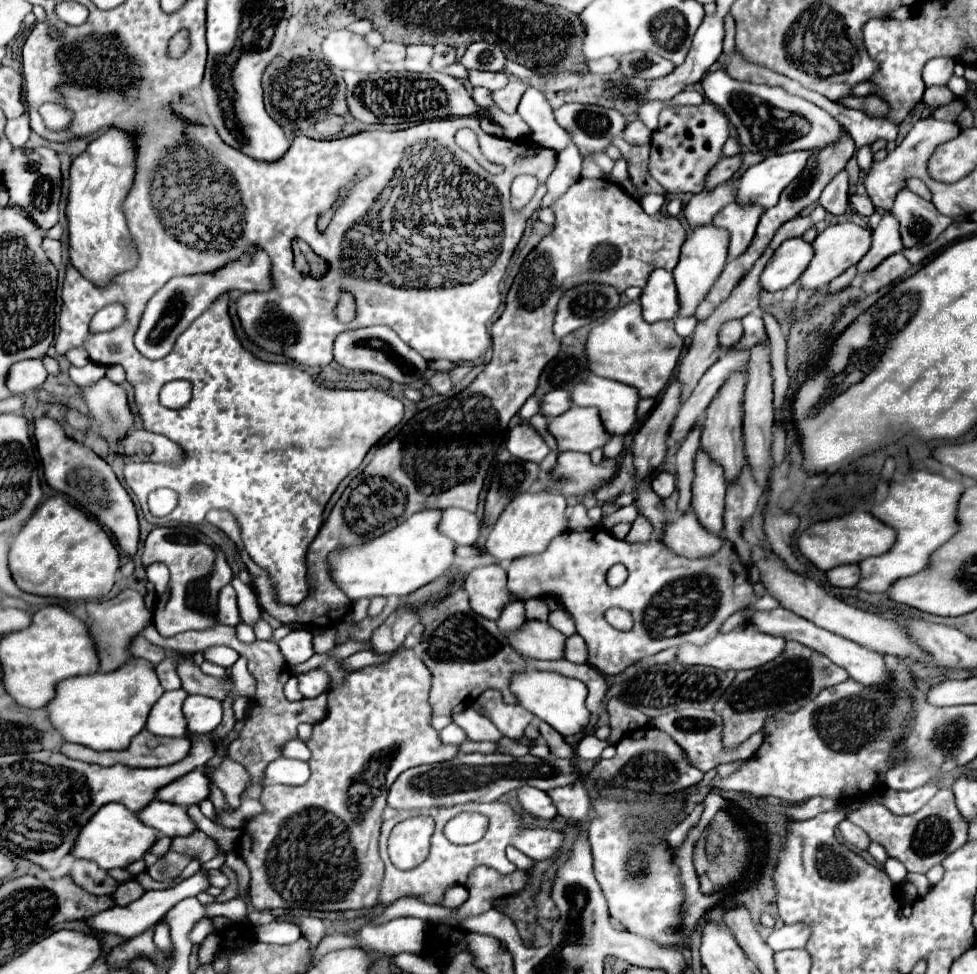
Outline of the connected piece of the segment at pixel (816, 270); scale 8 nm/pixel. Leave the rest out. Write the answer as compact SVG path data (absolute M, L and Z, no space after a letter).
M853 222L835 224L835 226L825 228L815 238L813 246L815 246L815 256L813 256L811 264L807 266L807 272L799 278L799 284L803 288L809 288L809 290L823 288L825 284L829 284L829 280L833 280L835 276L845 272L849 266L855 266L871 248L871 230L863 228L863 226L857 226Z

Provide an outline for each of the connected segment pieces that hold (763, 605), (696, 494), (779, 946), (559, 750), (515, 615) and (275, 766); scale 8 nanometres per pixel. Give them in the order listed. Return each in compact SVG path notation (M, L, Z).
M769 594L757 598L757 600L751 604L753 610L771 610L771 608L775 608L775 606L779 606L779 604L777 604L777 600L775 600L773 596L769 596Z
M699 448L697 450L697 458L695 458L695 480L693 480L693 502L691 508L695 512L695 516L701 520L701 524L705 528L709 528L709 532L719 534L725 538L723 534L723 506L725 506L725 490L727 490L727 482L723 476L723 468L709 458L709 454Z
M785 924L767 938L767 944L777 952L777 950L787 950L787 948L805 948L811 932L809 926L803 924Z
M539 722L539 732L541 732L541 736L545 738L549 750L551 750L555 756L563 756L563 758L569 758L569 760L573 762L573 748L565 742L565 738L563 738L559 732L555 732L555 730L553 730L549 724L545 724L545 722Z
M513 600L511 604L505 606L501 618L497 620L497 626L501 628L501 632L513 632L523 622L525 622L525 602Z
M277 758L269 768L265 770L269 784L289 784L299 786L309 780L309 764L293 758Z

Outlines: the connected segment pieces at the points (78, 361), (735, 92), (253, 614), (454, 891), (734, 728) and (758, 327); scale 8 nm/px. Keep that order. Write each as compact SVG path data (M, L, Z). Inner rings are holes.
M83 346L69 350L65 356L67 356L67 360L69 360L73 366L85 366L85 364L89 362L89 354L87 354L87 350L85 350Z
M713 72L701 80L701 86L705 96L715 106L719 106L729 122L737 128L739 144L751 152L759 152L765 158L793 150L825 148L829 144L835 144L845 134L841 124L833 120L833 116L829 116L825 110L799 96L789 96L781 88L737 82L731 80L725 72Z
M237 576L233 578L233 588L237 592L237 602L239 602L239 614L242 621L249 626L253 627L253 624L261 618L261 610L257 606L257 598L253 594L253 590L249 586L245 586Z
M453 886L445 892L445 900L443 900L443 906L449 906L449 908L455 908L455 906L461 906L465 900L469 898L469 890L465 886Z
M787 642L783 656L763 664L761 668L737 672L731 686L723 692L723 696L715 702L713 712L723 720L721 742L725 750L733 750L743 744L751 734L759 732L767 718L779 712L797 712L809 700L817 698L817 694L825 688L841 684L847 676L845 668L833 664L827 656L821 656L813 648L807 648L799 642Z
M757 312L745 316L741 320L743 324L743 336L739 342L735 342L731 348L723 348L725 352L729 350L743 350L743 348L751 348L753 344L757 344L759 340L765 340L767 338L767 332L765 332L765 326L763 326L763 320Z

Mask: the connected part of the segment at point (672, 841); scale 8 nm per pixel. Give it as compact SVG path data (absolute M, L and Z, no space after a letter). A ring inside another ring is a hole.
M701 802L701 804L697 804L695 806L695 810L681 822L681 824L677 824L677 828L673 828L671 830L671 834L667 836L667 842L669 842L669 848L671 850L675 850L675 848L679 848L683 842L685 842L685 838L687 838L687 834L689 834L689 830L699 822L699 818L701 818L701 814L703 814L703 808L705 808L705 804Z

